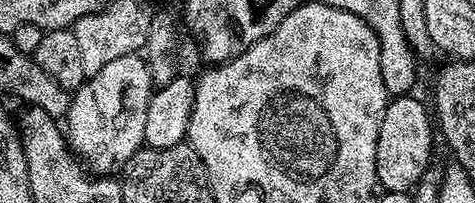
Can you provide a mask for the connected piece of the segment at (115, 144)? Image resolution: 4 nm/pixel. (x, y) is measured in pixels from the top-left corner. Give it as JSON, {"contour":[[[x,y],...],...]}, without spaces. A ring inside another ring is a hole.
{"contour":[[[137,54],[118,58],[89,76],[81,88],[71,93],[66,117],[66,139],[73,156],[89,173],[112,178],[123,173],[130,158],[145,147],[146,110],[154,85],[148,61]]]}

